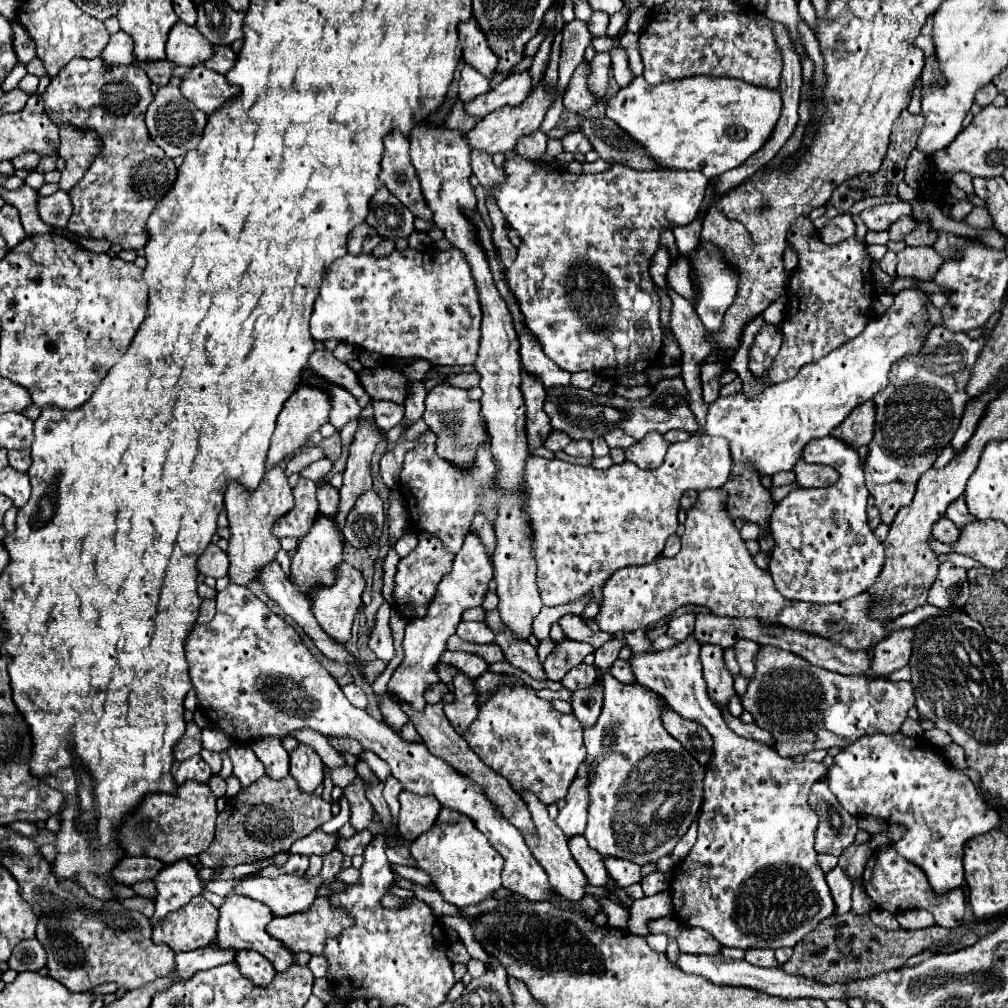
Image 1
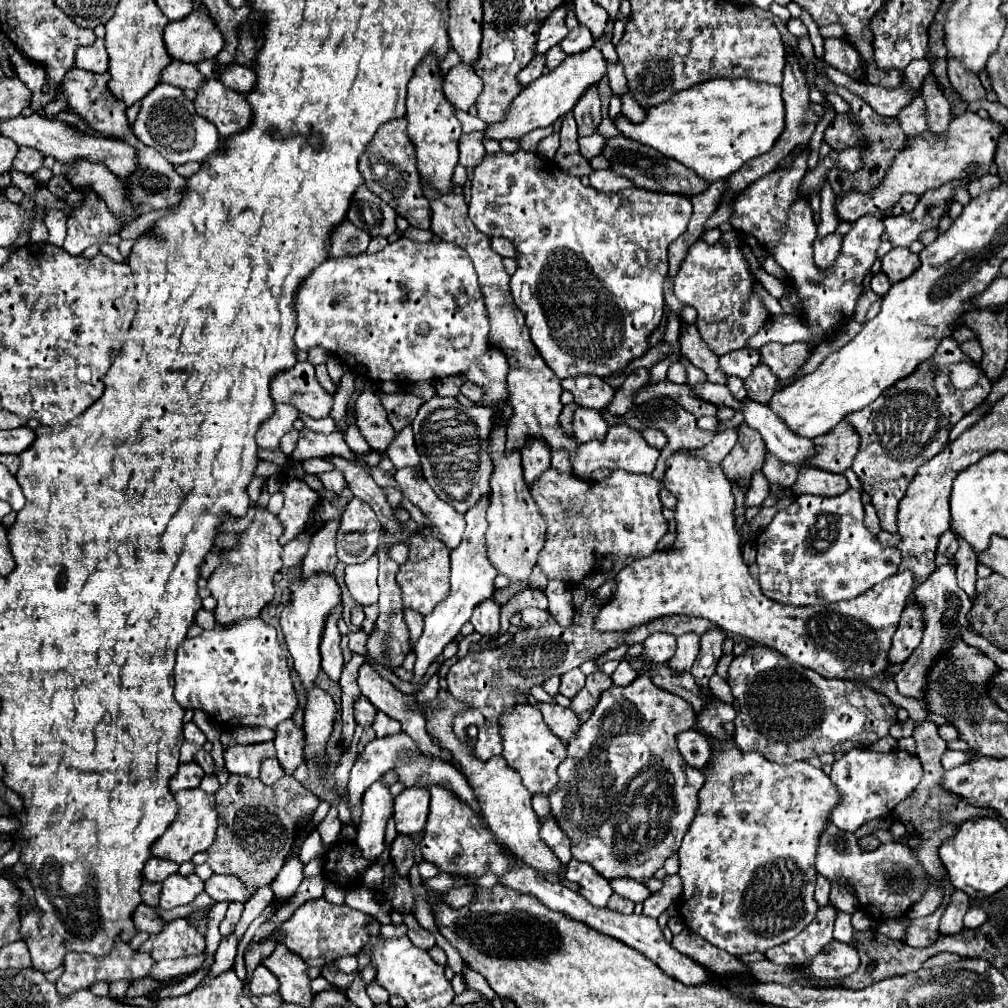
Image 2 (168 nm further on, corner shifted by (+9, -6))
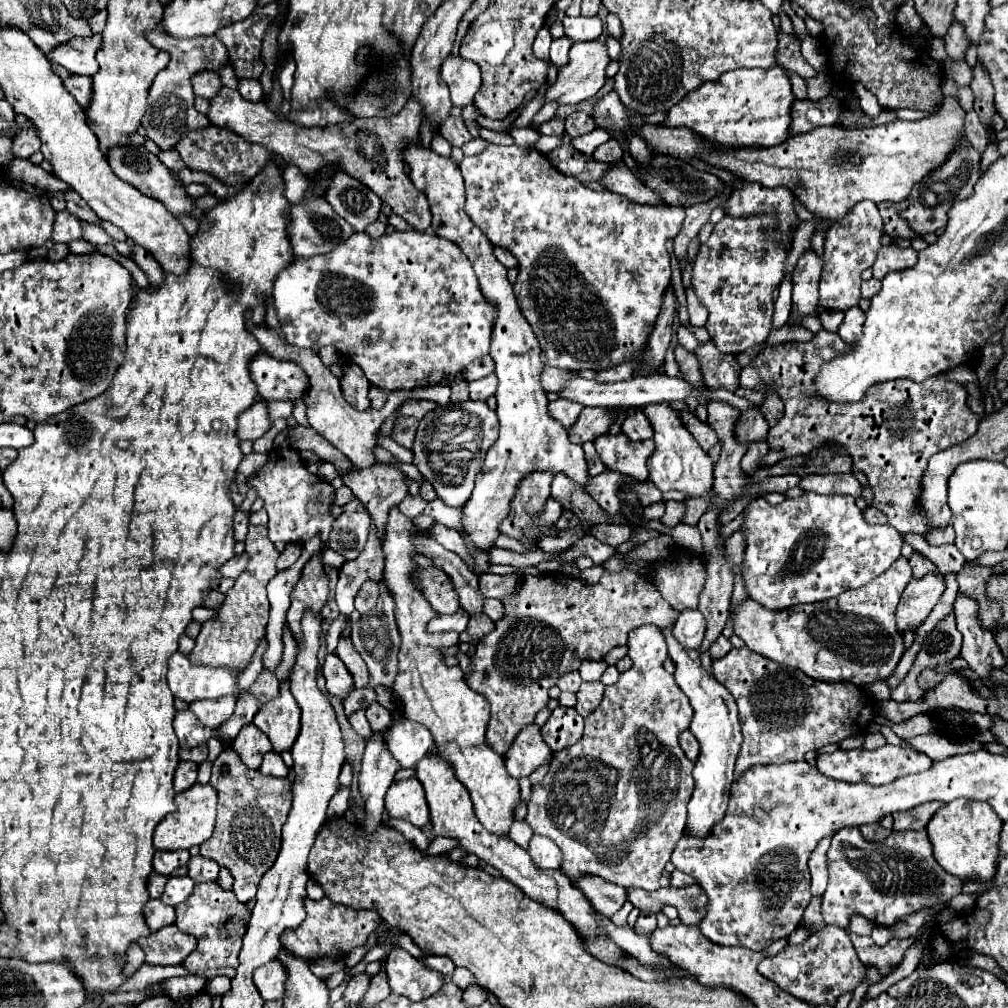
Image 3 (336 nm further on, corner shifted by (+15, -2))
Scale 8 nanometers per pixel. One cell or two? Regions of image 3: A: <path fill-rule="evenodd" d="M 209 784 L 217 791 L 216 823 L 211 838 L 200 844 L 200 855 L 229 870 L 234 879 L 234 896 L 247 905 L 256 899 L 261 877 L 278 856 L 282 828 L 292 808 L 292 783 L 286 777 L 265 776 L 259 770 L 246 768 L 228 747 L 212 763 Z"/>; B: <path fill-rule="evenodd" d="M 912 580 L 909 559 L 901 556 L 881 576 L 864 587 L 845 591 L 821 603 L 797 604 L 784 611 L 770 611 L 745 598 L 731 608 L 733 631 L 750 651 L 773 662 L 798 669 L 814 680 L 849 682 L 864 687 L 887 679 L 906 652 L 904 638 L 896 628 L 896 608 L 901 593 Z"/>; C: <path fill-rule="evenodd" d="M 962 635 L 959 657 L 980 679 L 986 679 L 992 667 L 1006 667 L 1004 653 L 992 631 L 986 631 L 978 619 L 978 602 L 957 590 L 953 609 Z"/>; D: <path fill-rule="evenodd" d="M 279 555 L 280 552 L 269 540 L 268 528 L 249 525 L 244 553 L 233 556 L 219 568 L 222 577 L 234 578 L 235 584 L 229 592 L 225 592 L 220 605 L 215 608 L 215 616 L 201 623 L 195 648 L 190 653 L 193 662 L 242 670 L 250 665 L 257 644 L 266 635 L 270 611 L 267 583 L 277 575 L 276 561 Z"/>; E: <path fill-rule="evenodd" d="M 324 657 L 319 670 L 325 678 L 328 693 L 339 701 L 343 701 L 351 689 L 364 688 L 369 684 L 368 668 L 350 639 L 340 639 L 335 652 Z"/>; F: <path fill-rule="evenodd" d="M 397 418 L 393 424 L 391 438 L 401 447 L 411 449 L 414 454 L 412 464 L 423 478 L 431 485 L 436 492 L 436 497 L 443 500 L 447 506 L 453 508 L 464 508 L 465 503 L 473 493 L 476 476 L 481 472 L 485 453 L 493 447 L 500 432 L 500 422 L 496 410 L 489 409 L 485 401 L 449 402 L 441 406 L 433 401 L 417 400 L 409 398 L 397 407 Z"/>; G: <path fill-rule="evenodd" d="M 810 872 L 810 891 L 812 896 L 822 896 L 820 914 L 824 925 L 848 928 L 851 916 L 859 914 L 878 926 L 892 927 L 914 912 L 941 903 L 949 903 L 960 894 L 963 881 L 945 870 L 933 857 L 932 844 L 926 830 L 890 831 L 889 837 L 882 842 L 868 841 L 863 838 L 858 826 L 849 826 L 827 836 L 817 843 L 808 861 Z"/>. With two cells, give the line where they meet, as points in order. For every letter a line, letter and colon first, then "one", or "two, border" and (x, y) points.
A: one
B: one
C: one
D: two, border (244, 553), (248, 558), (245, 567), (236, 579)
E: two, border (333, 653), (340, 659), (350, 674), (354, 688)
F: two, border (438, 405), (417, 423), (411, 448)
G: two, border (832, 835), (825, 853), (827, 885), (822, 895)

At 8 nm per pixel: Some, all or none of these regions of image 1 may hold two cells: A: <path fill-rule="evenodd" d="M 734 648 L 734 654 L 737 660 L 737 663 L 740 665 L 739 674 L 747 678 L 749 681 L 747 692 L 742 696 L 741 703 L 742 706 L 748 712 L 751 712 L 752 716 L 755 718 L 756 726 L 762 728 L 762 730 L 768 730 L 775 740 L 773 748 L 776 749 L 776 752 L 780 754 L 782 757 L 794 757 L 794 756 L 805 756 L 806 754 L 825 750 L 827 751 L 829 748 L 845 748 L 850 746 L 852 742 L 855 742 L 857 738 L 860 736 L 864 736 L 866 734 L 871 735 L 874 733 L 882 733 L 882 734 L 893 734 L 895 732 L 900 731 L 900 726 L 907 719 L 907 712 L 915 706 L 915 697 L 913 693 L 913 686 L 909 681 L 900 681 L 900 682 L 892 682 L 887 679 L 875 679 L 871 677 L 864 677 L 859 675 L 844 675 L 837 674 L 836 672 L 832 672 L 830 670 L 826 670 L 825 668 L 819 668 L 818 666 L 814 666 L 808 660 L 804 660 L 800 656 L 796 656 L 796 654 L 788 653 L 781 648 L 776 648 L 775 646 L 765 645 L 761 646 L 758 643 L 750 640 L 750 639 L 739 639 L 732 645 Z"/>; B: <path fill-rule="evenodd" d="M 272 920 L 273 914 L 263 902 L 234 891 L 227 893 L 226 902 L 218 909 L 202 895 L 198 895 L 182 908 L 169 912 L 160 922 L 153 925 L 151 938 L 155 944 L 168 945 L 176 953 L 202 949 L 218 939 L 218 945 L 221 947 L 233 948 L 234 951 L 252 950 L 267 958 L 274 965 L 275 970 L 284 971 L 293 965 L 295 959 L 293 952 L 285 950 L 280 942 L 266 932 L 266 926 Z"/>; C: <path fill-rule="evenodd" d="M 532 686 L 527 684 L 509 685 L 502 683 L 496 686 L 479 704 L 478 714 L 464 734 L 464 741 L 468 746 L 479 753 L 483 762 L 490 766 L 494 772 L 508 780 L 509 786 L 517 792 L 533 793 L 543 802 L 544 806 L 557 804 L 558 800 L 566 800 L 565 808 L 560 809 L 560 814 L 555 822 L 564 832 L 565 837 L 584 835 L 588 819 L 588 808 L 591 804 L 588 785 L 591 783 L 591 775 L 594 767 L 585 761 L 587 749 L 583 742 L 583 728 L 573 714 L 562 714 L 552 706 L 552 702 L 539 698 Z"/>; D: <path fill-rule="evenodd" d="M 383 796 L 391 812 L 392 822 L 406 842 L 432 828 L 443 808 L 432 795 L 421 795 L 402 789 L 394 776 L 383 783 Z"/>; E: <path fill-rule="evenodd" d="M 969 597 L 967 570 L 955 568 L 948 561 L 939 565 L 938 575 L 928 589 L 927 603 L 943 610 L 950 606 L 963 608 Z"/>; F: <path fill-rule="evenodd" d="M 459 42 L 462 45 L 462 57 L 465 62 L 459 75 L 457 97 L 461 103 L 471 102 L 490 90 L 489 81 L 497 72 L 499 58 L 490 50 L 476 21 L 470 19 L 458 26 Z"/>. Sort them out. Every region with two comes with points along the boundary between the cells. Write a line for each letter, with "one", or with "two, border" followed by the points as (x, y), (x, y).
A: two, border (761, 646), (755, 656), (754, 672), (750, 680)
B: two, border (217, 909), (216, 924), (217, 938)
C: two, border (585, 761), (577, 769), (574, 778), (567, 787), (565, 798)
D: two, border (402, 789), (397, 798), (396, 826)
E: one
F: two, border (465, 64), (471, 65), (488, 81)

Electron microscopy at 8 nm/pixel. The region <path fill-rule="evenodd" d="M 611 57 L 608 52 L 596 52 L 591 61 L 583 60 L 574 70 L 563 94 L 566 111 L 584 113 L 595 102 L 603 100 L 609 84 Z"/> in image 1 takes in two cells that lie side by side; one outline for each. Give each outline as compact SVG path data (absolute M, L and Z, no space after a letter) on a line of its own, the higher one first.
M596 52L590 61L589 90L597 101L603 100L609 84L608 72L611 68L611 57L608 52Z
M583 60L574 70L573 76L563 94L563 105L566 111L584 113L590 109L596 98L589 90L590 61Z

